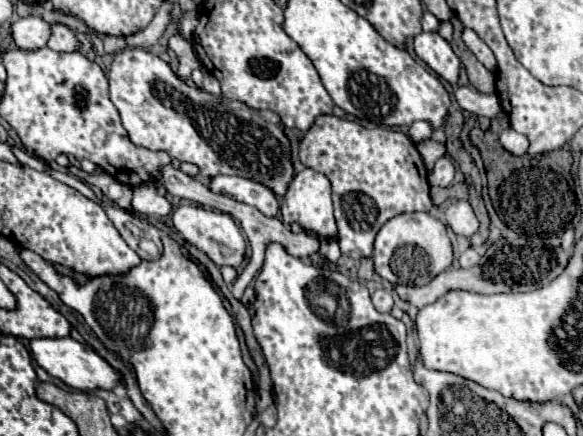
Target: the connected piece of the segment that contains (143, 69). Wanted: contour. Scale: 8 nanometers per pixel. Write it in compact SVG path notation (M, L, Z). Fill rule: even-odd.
M126 47L122 53L114 55L112 67L108 71L110 81L110 99L116 105L122 125L128 131L130 141L136 147L144 147L150 151L166 151L176 161L188 161L200 169L200 175L238 175L252 179L264 187L268 187L276 197L284 197L292 179L294 165L290 153L290 139L286 137L280 115L274 111L256 111L240 101L230 101L226 97L216 97L204 89L190 87L172 71L172 67L162 61L158 55L146 49L130 49Z

